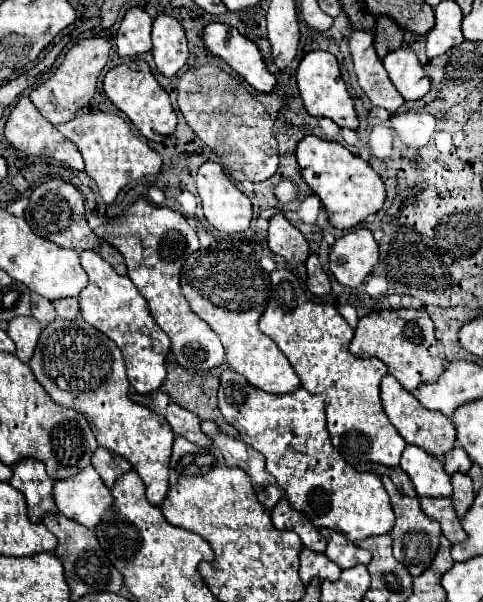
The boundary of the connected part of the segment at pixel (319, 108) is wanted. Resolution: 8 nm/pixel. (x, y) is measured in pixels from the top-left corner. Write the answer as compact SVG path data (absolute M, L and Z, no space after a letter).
M324 50L308 52L298 66L298 76L296 78L298 78L298 90L300 90L300 96L304 100L304 106L312 116L316 116L316 118L326 116L342 128L352 128L352 130L358 128L354 102L352 102L352 98L346 90L346 84L340 76L340 66L338 66L338 60L336 60L334 54L324 52Z

